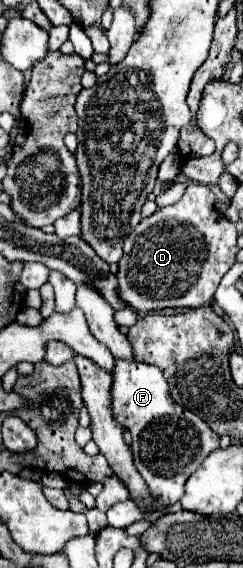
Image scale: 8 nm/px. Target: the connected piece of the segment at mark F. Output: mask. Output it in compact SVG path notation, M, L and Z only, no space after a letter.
M116 359L112 383L112 409L116 421L132 433L134 465L150 487L150 493L164 507L174 505L184 493L182 485L202 465L202 461L220 447L220 437L206 425L192 425L198 421L188 409L176 409L168 383L158 367L138 361Z

